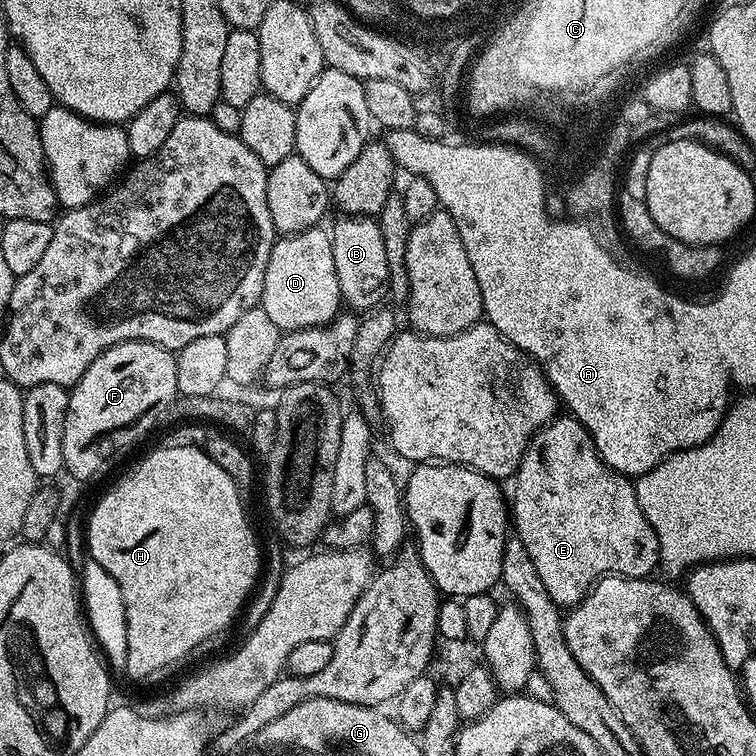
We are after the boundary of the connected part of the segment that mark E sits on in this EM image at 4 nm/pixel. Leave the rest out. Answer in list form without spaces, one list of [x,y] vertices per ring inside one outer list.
[[[564,414],[564,417],[562,416],[553,419],[552,423],[544,425],[533,436],[527,450],[524,451],[520,469],[516,471],[514,477],[516,489],[513,490],[512,496],[510,492],[510,516],[514,521],[515,535],[522,542],[522,546],[526,546],[526,554],[530,554],[530,562],[534,562],[534,570],[538,570],[538,578],[542,578],[542,586],[548,588],[549,596],[557,605],[575,606],[588,595],[592,585],[601,576],[611,573],[613,570],[640,570],[636,568],[652,567],[655,569],[660,562],[660,547],[646,514],[642,514],[642,506],[638,506],[635,483],[629,477],[620,475],[612,468],[607,468],[602,462],[602,458],[596,453],[596,447],[592,439],[588,437],[588,431],[578,421],[573,420],[571,415]]]

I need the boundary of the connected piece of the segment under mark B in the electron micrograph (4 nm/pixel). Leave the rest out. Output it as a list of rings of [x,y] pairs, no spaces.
[[[348,216],[340,219],[344,220],[330,228],[337,290],[340,292],[341,301],[347,307],[349,304],[353,313],[367,314],[385,303],[384,291],[388,288],[390,265],[386,258],[380,226],[375,219],[368,216]]]

